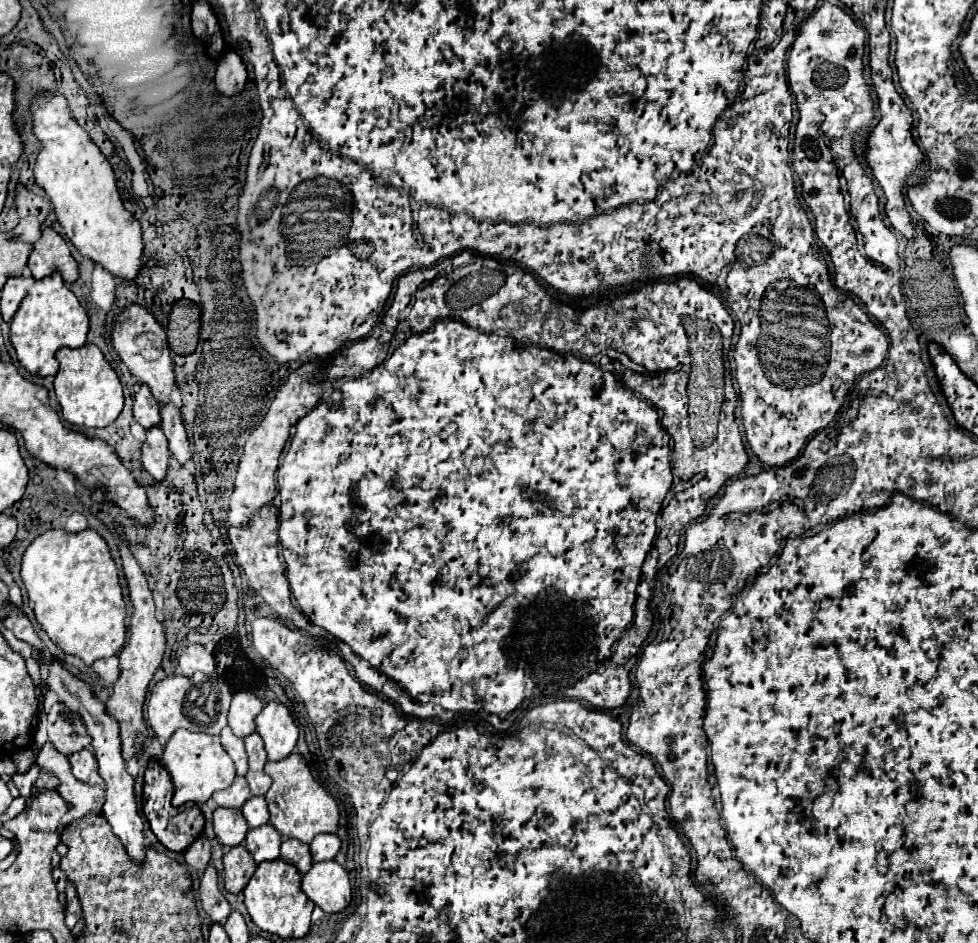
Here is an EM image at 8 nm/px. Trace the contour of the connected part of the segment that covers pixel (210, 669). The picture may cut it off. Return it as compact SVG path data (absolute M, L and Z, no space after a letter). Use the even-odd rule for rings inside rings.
M188 645L178 663L178 673L192 677L196 671L202 671L206 675L212 675L216 669L214 657L204 649L204 645Z

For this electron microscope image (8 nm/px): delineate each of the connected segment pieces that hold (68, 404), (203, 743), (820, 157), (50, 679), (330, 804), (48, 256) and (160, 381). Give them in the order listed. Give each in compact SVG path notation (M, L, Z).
M84 345L78 349L62 347L56 353L60 371L54 379L54 391L62 407L62 417L78 427L106 427L120 415L124 407L124 393L118 375L104 359L96 345Z
M178 729L170 737L170 741L164 747L162 765L170 773L172 783L174 783L174 799L172 799L174 807L180 807L182 803L188 803L188 801L202 805L212 797L214 791L222 791L226 787L230 787L236 777L234 763L226 755L218 737L192 733L186 729Z
M824 3L802 23L788 53L786 73L800 113L794 133L792 169L800 177L802 199L814 213L814 231L818 239L830 253L836 287L862 299L866 311L872 315L872 303L896 303L900 299L894 299L894 295L896 291L900 293L900 289L896 279L878 279L874 273L882 273L882 267L860 255L856 231L844 201L844 191L850 191L846 189L846 185L850 185L846 169L856 169L854 177L858 169L862 169L852 147L854 135L874 117L872 99L862 75L864 37L864 29L850 17L848 11L832 3Z
M46 659L44 665L48 667L46 683L50 685L50 689L58 693L60 701L66 703L66 707L70 707L70 711L78 711L82 715L82 721L88 725L94 755L98 759L98 773L106 781L106 803L104 803L104 809L102 809L102 817L110 823L112 833L124 843L128 857L134 863L142 863L144 855L146 855L146 843L144 843L144 835L142 835L144 823L142 823L142 817L138 815L138 805L136 805L136 795L134 795L134 779L126 771L126 765L124 765L124 759L122 759L118 723L116 723L114 717L106 715L104 703L94 697L88 683L84 683L84 681L76 679L74 675L70 675L60 663L54 663L54 661Z
M292 753L290 757L276 763L272 761L266 763L264 771L266 775L272 777L272 787L266 793L266 801L270 807L270 823L278 829L280 835L294 837L302 843L310 843L320 833L338 831L338 819L340 819L338 803L320 783L316 783L306 761L298 753Z
M46 227L42 237L34 243L28 267L34 279L44 279L54 271L58 271L66 283L74 283L78 279L78 267L70 255L68 245L52 227Z
M130 305L130 307L122 309L118 313L118 319L116 319L116 325L114 325L114 331L112 331L112 345L114 345L116 353L120 355L120 359L124 361L124 365L130 369L130 373L140 377L140 381L150 387L156 401L160 405L170 403L172 389L176 387L174 363L172 363L172 357L170 357L166 331L154 319L154 315L140 305Z

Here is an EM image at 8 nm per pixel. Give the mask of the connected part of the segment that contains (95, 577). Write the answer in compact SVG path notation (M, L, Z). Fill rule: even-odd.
M50 529L42 533L26 549L20 573L36 621L64 653L76 655L86 665L92 665L122 649L126 639L126 603L120 589L118 567L106 541L94 529L80 533Z

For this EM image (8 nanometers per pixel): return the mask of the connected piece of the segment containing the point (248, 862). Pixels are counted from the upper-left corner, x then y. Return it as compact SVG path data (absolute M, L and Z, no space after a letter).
M242 845L232 847L224 855L224 883L226 883L226 891L240 893L246 887L246 883L250 881L250 877L254 875L254 871L256 871L256 863L248 855L246 847L242 847Z

